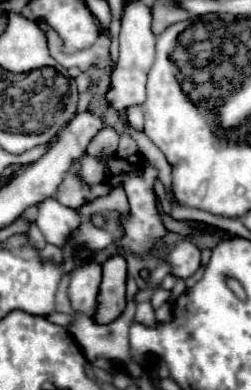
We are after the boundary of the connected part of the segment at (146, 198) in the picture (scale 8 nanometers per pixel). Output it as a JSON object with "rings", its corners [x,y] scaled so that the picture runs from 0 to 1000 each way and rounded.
{"rings":[[[570,413],[570,449],[546,449],[546,444],[498,444],[498,449],[474,449],[474,454],[442,454],[442,469],[466,479],[466,474],[498,474],[498,490],[506,490],[506,505],[514,505],[514,531],[522,531],[522,546],[506,562],[490,562],[490,582],[498,582],[498,608],[466,623],[474,638],[490,644],[530,644],[530,649],[570,649],[570,644],[594,644],[610,633],[610,623],[657,603],[657,582],[641,572],[641,556],[625,546],[625,526],[618,526],[618,500],[610,500],[610,464],[625,459],[625,433],[594,423],[594,413]]]}

